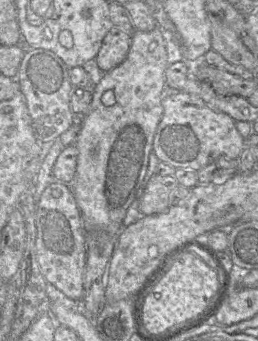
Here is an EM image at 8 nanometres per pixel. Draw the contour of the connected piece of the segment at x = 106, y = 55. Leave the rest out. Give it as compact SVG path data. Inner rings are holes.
M113 26L105 35L95 61L103 72L122 63L130 48L131 35Z

